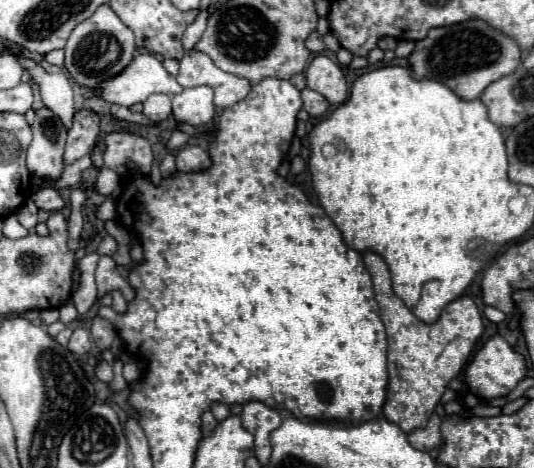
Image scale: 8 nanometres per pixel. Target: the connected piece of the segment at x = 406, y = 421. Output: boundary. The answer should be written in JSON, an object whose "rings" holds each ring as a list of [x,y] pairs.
{"rings":[[[365,251],[363,259],[369,275],[373,277],[375,299],[379,303],[381,321],[387,331],[389,381],[383,415],[391,423],[395,423],[403,433],[411,433],[415,427],[427,425],[427,419],[431,417],[447,383],[455,379],[467,363],[477,339],[483,333],[481,313],[471,297],[461,295],[441,311],[441,317],[435,323],[427,325],[421,319],[417,319],[393,293],[391,275],[383,257],[375,251]]]}

